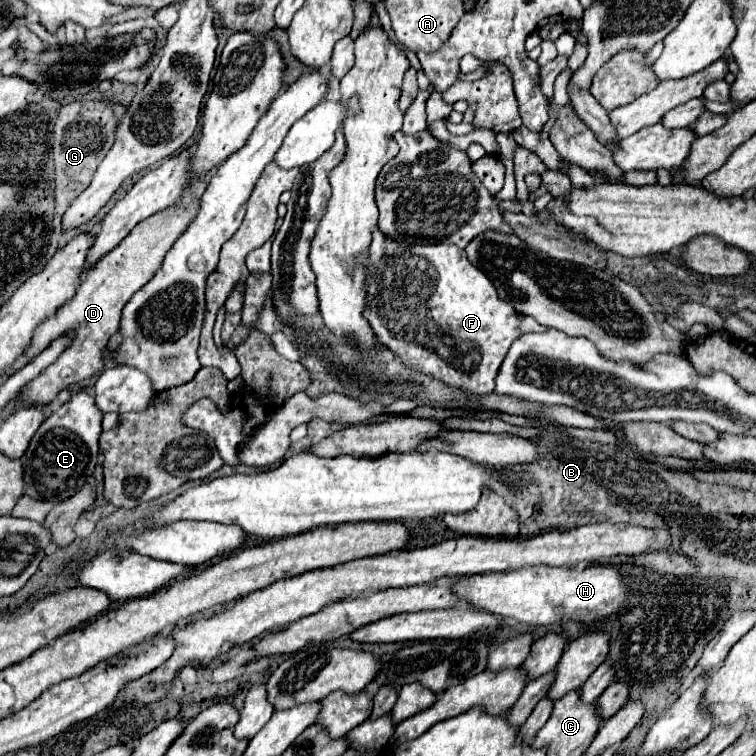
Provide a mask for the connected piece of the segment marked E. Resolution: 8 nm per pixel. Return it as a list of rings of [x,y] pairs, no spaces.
[[[78,390],[68,402],[52,412],[36,436],[30,440],[28,452],[22,456],[24,464],[24,494],[36,500],[66,500],[74,496],[92,476],[98,458],[98,438],[102,432],[102,412],[96,408],[94,396],[88,390]]]

